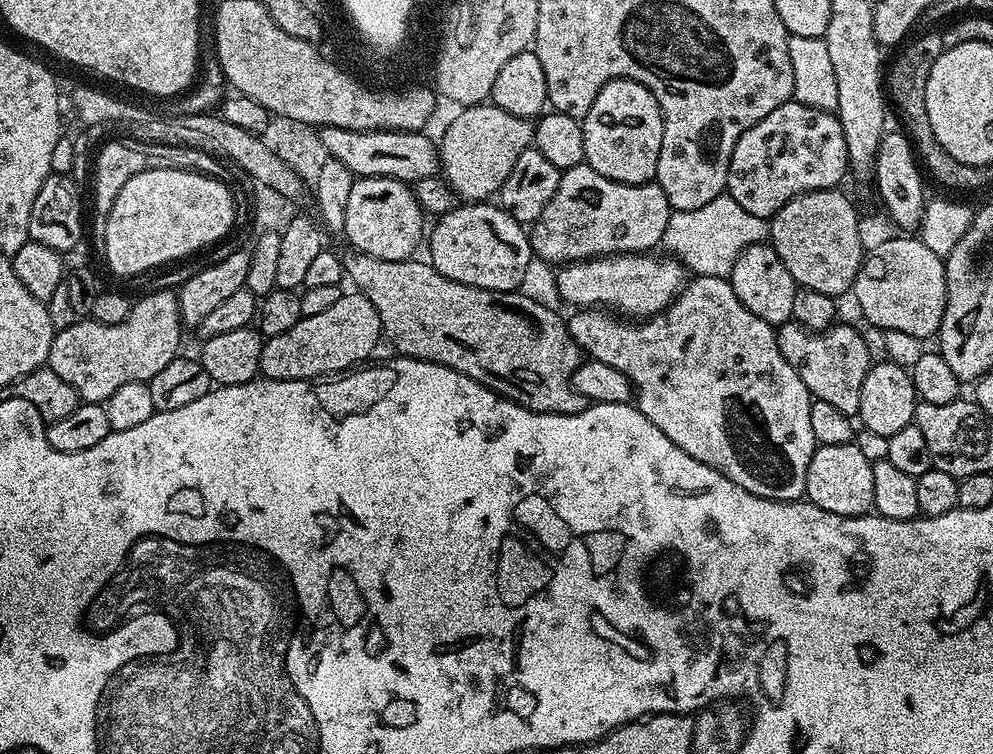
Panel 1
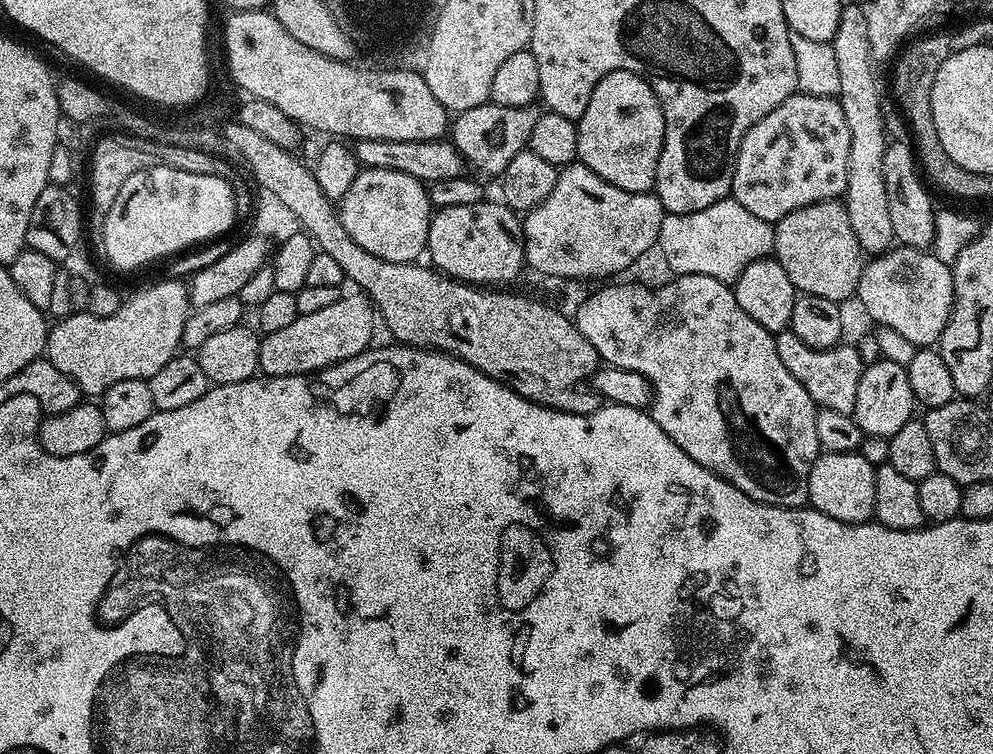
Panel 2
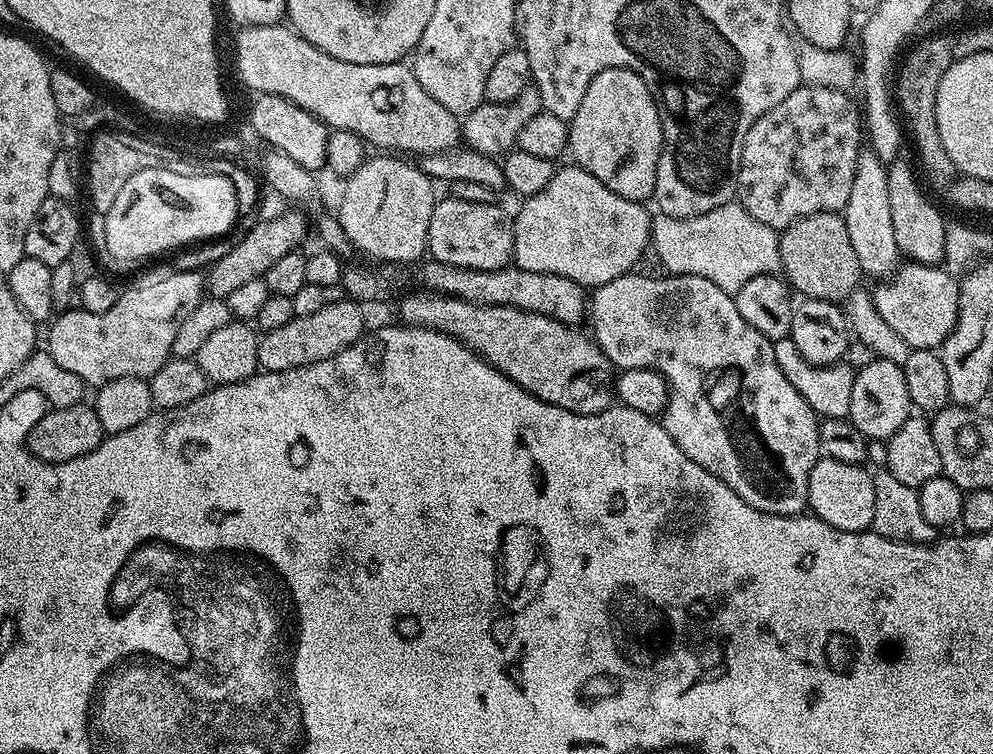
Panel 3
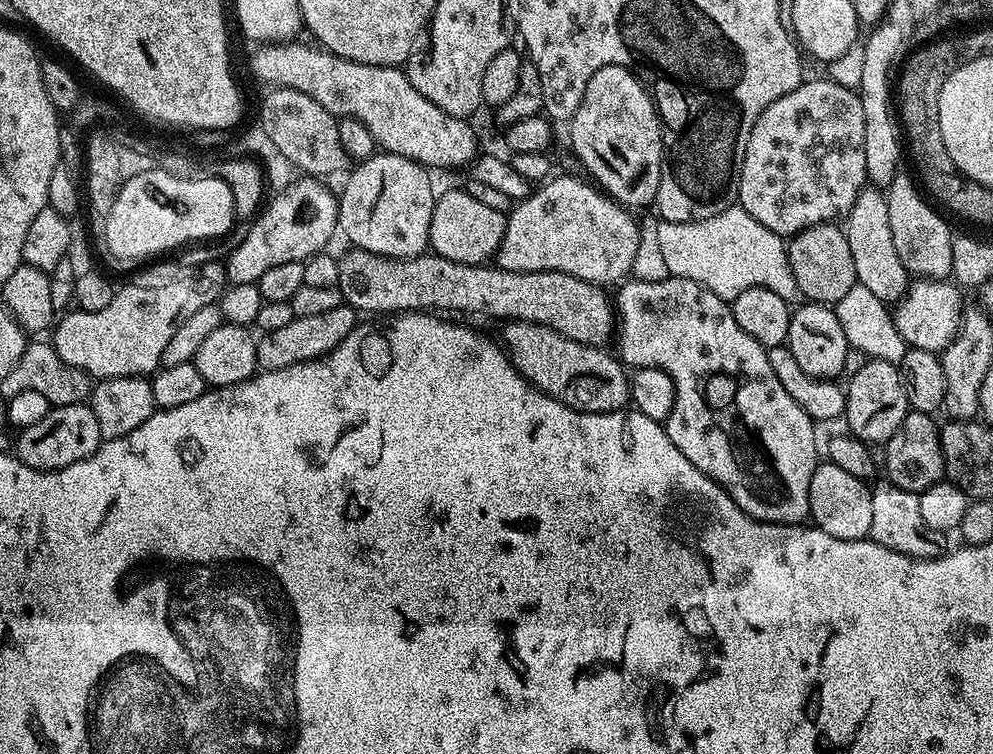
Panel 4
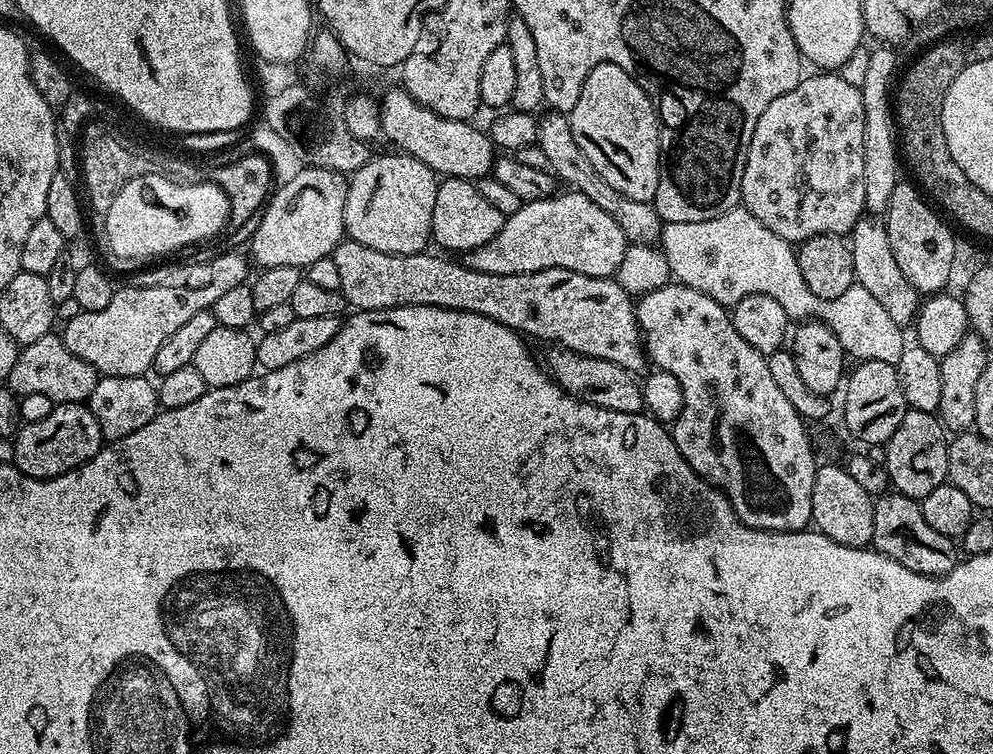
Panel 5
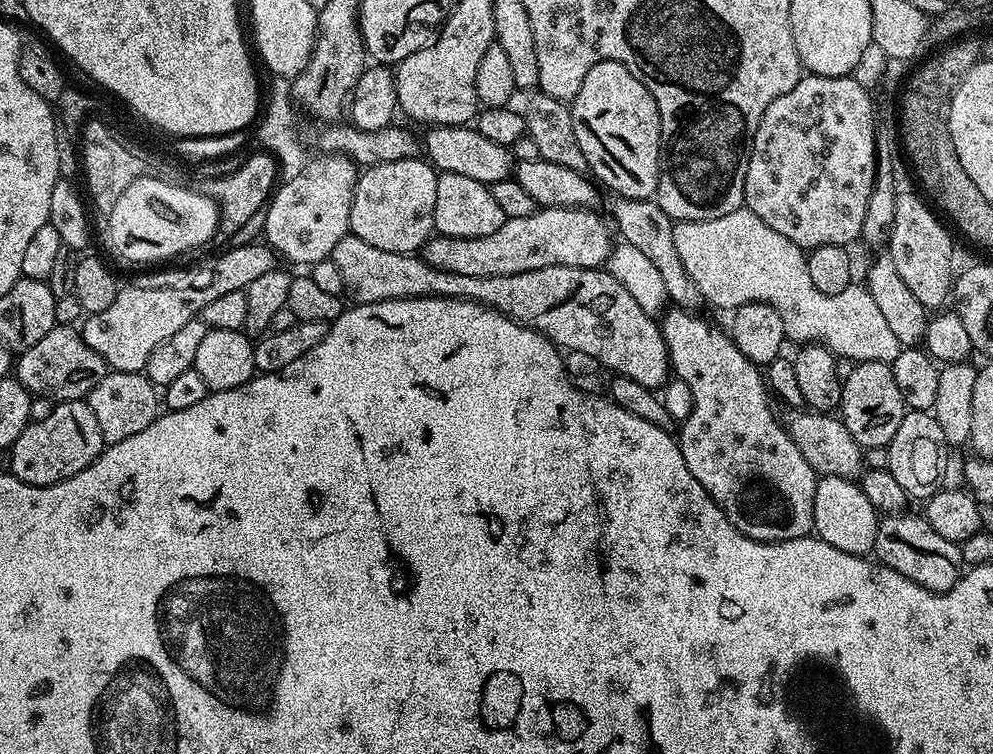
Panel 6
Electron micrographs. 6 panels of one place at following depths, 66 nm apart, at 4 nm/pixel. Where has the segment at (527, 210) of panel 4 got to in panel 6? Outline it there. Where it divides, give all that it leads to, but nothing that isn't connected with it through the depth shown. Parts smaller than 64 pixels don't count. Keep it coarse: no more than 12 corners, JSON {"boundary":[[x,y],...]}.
{"boundary":[[546,208],[482,238],[439,234],[438,270],[498,278],[607,265],[614,239],[586,208]]}

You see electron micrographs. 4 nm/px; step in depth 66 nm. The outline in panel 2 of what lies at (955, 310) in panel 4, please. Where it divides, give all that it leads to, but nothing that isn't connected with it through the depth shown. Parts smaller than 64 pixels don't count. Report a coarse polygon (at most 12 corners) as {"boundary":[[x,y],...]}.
{"boundary":[[893,246],[871,257],[873,325],[935,345],[952,313],[950,265]]}

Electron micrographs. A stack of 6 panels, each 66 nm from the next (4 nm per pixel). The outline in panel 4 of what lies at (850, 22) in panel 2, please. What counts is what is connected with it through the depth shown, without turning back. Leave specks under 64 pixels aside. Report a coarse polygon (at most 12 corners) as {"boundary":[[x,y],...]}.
{"boundary":[[858,194],[846,217],[856,283],[892,306],[910,274],[894,250],[888,197]]}

